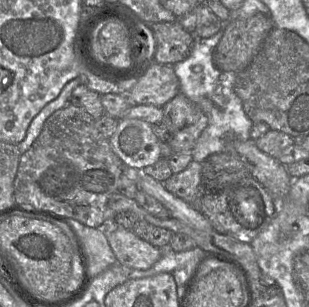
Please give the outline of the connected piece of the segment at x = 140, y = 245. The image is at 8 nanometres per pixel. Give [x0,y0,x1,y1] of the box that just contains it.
[107,225,162,270]

